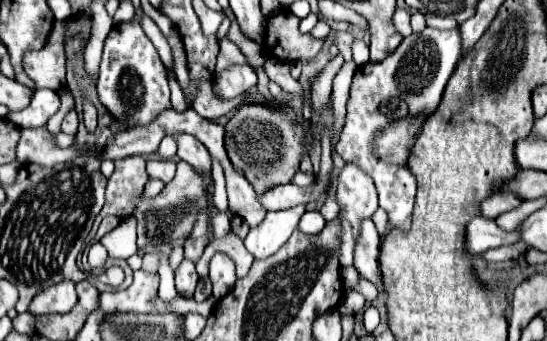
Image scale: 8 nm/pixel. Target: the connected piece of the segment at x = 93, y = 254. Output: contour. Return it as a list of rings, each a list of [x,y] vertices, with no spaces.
[[[94,242],[88,250],[88,262],[92,268],[104,268],[106,264],[106,258],[108,258],[108,250],[100,244],[100,242]]]

